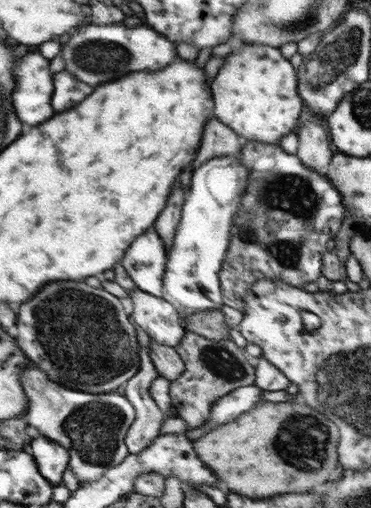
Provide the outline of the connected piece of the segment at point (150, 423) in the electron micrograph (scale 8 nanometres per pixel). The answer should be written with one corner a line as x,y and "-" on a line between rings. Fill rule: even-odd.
138,325
136,326
141,348
141,352
139,353
141,355
141,368
132,379
127,381
125,385
125,395
134,404
137,411
136,421
132,424
132,427
127,433
127,446
129,447
130,453
136,455
137,458
141,458
149,452
151,443
160,436
162,423
164,423
164,419
168,415
160,409
160,406
156,403
156,400
151,394
153,381
156,381
156,378
159,376
159,371
151,356
150,344
152,344
152,339
150,335
144,331
145,329
142,329
142,327

